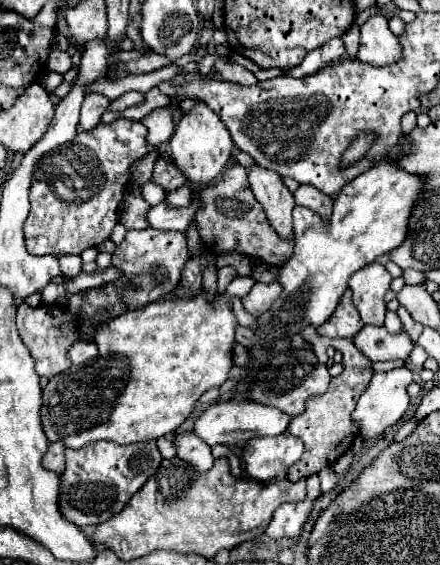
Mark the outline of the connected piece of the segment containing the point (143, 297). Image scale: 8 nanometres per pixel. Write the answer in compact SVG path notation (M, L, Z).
M127 231L123 243L113 253L113 265L123 271L131 281L129 293L125 293L127 309L141 309L147 303L159 301L163 295L173 293L179 285L181 269L189 259L185 235L177 231Z

